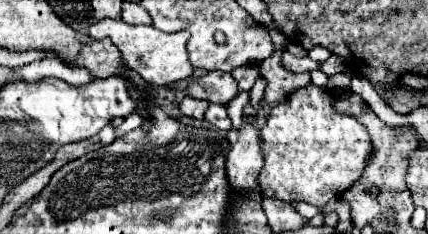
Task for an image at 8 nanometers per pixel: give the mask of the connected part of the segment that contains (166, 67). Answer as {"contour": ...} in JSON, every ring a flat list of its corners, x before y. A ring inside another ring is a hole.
{"contour":[[105,18,101,22,95,22,89,28,89,36,93,40,109,38,121,50,125,64,151,86,171,86,193,74,193,66,189,64,187,50,185,50,185,44,189,40,187,30,181,30,175,34,165,34,165,32,157,30,155,26,133,26,123,20]]}

